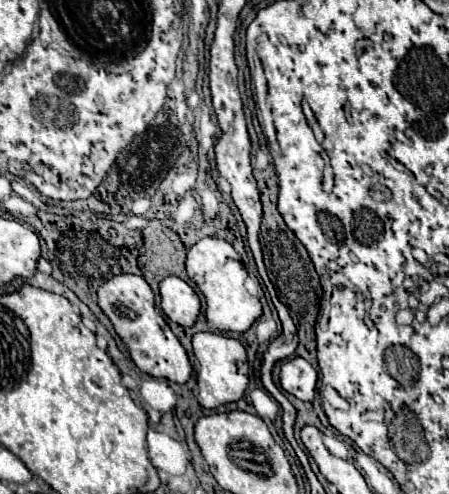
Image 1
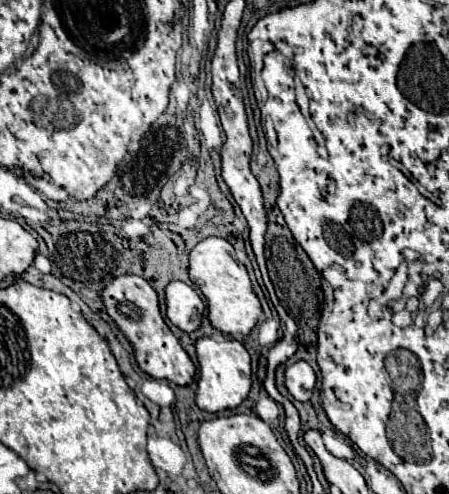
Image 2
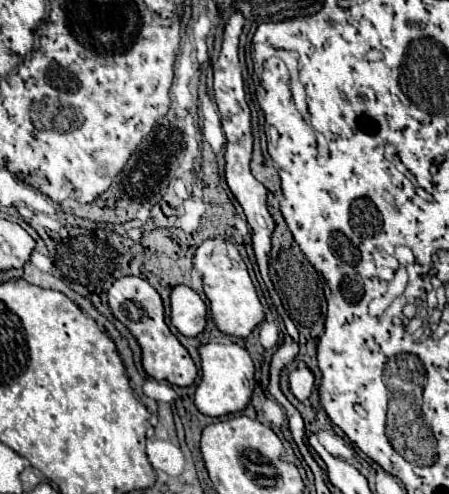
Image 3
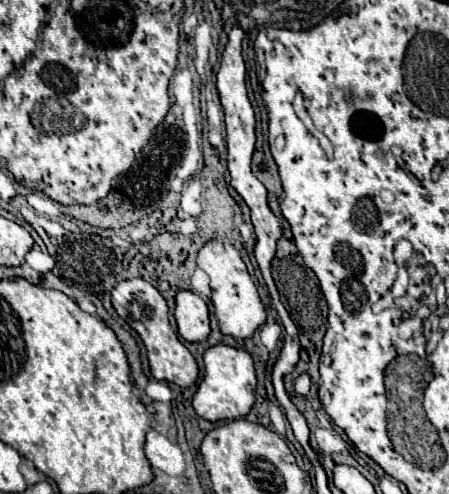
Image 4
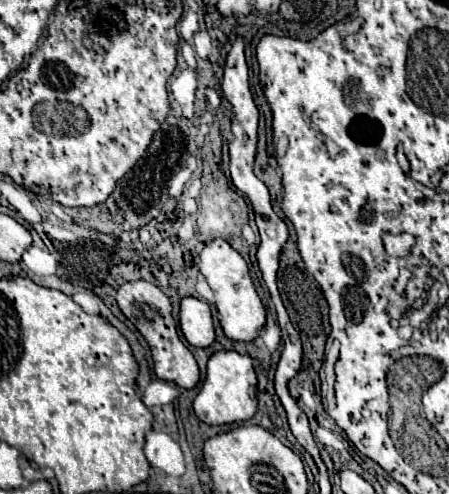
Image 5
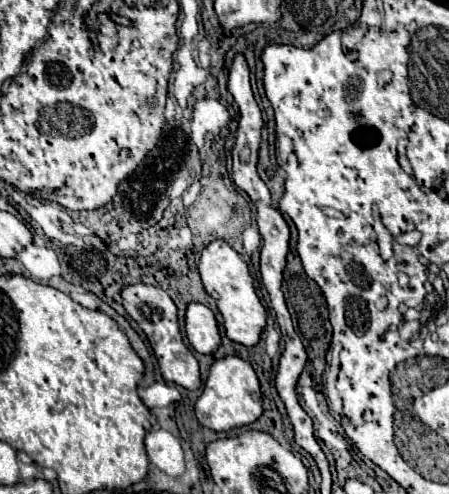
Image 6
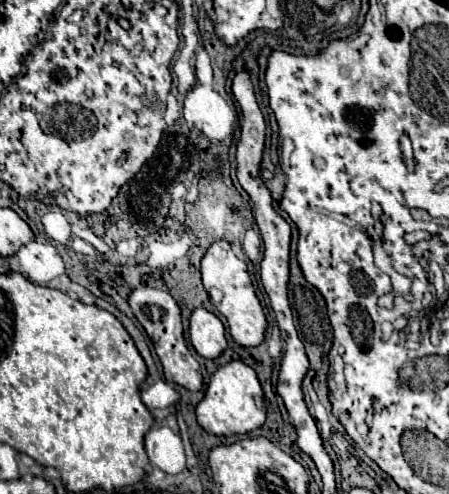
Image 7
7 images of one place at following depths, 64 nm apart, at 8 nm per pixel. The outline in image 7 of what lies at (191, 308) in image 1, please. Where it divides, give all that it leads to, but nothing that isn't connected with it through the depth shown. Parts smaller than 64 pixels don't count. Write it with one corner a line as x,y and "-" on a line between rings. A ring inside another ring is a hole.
194,308
190,314
190,342
204,358
216,358
226,348
224,324
206,308

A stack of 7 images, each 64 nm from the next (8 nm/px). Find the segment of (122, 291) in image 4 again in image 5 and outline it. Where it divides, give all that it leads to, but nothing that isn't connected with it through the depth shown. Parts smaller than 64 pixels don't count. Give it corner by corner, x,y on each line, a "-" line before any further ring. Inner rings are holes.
134,280
134,282
126,282
118,288
116,304
118,304
120,312
146,338
150,352
152,352
152,360
154,360
154,374
166,382
174,382
180,388
194,388
200,378
198,364
196,364
192,352
178,338
178,332
176,332
174,320
172,320
172,304
166,298
166,294
158,286
154,286
146,280

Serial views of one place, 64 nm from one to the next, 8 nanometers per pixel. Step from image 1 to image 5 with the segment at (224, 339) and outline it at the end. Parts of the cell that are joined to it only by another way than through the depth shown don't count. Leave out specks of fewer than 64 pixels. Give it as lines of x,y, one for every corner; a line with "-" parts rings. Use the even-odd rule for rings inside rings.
220,350
214,352
208,360
206,380
194,398
194,412
196,416
210,424
222,426
232,422
244,422
254,416
258,406
256,400
256,372
252,366
252,358
248,354
238,354
236,350

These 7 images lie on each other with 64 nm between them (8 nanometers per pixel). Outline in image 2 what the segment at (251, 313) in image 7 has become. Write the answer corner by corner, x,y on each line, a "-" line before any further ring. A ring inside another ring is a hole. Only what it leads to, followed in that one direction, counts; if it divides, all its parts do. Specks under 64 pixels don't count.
204,238
190,252
190,280
208,300
208,318
222,334
248,334
262,316
262,306
252,292
248,272
234,256
234,248
224,238

